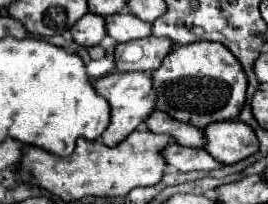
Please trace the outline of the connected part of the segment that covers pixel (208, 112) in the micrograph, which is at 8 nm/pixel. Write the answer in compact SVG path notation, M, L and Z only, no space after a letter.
M198 41L172 49L172 53L162 61L160 69L152 73L152 79L154 89L158 91L156 109L200 129L216 121L238 117L246 103L248 79L240 61L232 57L232 51L214 41Z

